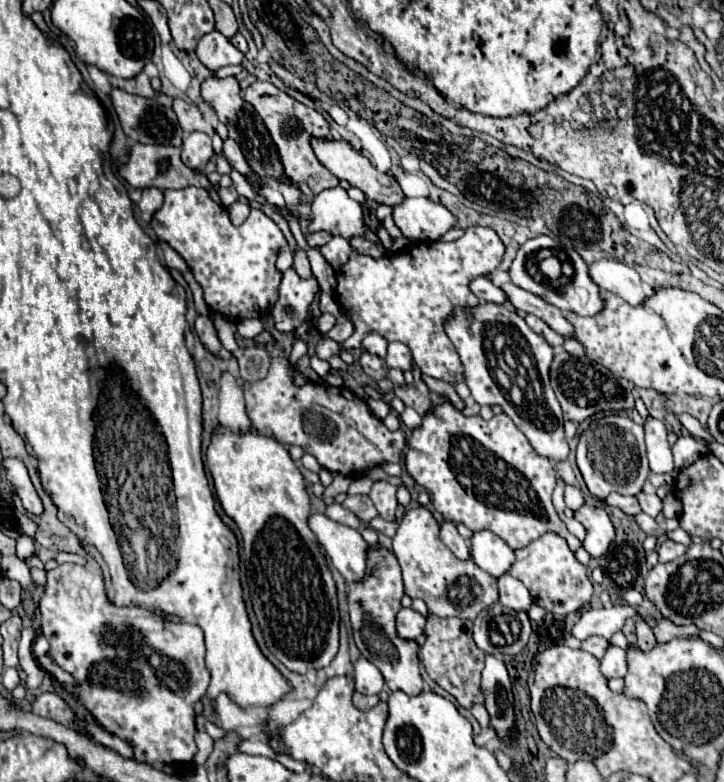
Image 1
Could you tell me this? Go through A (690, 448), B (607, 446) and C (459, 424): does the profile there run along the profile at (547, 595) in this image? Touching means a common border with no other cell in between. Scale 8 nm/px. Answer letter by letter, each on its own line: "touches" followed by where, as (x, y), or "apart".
A: apart
B: apart
C: touches (542, 535)

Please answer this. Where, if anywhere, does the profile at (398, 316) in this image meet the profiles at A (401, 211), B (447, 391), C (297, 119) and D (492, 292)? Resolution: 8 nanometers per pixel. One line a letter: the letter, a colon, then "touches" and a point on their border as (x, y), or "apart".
A: touches (424, 240)
B: touches (439, 379)
C: apart
D: touches (471, 288)

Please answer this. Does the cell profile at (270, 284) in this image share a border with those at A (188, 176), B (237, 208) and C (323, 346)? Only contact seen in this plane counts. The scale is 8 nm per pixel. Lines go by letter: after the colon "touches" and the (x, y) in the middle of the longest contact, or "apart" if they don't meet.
A: touches (184, 187)
B: touches (232, 222)
C: apart

